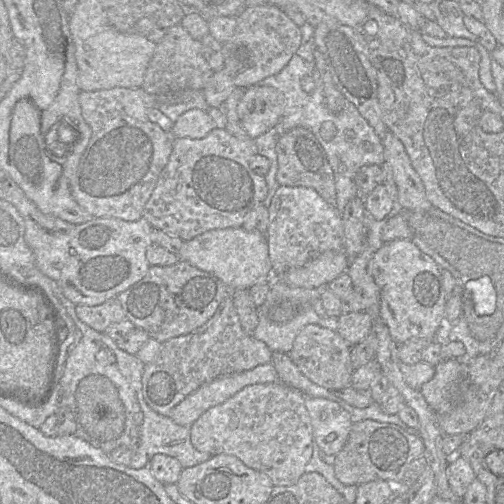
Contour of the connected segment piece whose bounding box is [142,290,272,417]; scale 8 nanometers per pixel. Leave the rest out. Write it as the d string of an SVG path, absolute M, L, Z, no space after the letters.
M232 290L213 317L197 330L173 337L162 344L157 358L145 365L142 394L156 413L170 417L171 410L202 385L228 374L250 370L271 362L268 346L244 331L232 298Z

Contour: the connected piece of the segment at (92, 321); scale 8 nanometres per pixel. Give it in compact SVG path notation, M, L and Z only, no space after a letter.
M117 298L95 306L77 305L76 314L83 323L100 333L105 332L112 324L126 319Z

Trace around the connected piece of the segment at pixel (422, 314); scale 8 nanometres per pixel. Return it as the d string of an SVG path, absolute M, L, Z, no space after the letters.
M412 239L384 243L373 253L371 273L380 290L379 316L399 345L416 339L434 339L443 327L447 294L441 270Z

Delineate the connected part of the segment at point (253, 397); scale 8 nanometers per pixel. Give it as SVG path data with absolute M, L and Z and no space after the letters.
M281 381L265 384L254 384L244 387L225 402L208 409L190 427L191 443L200 452L210 455L228 454L240 459L247 467L266 474L274 486L290 486L297 483L299 478L306 473L306 465L312 457L314 441L311 419L305 406L305 394Z

